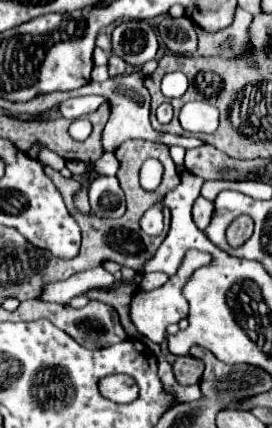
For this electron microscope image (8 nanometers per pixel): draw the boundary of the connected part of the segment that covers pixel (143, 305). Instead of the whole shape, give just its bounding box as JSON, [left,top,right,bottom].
[131,251,213,343]

